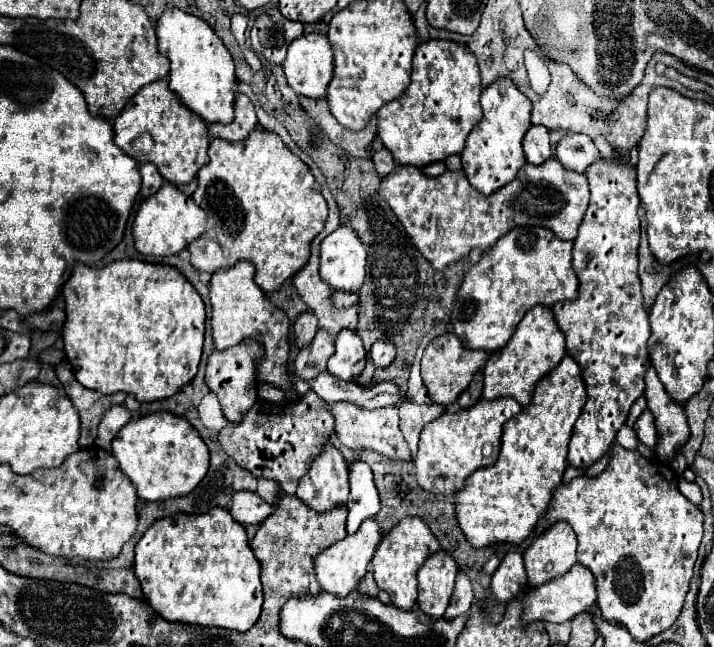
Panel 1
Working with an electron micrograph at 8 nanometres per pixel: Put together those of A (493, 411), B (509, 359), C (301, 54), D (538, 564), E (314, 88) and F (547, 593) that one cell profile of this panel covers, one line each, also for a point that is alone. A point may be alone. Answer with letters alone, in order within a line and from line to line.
A
B
C E
D
F

